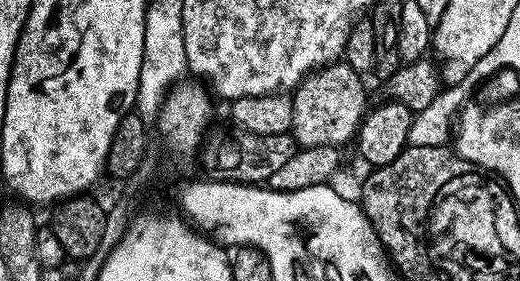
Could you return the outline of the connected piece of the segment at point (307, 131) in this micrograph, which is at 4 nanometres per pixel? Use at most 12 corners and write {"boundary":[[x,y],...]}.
{"boundary":[[346,61],[312,71],[290,96],[300,148],[342,148],[368,110]]}

